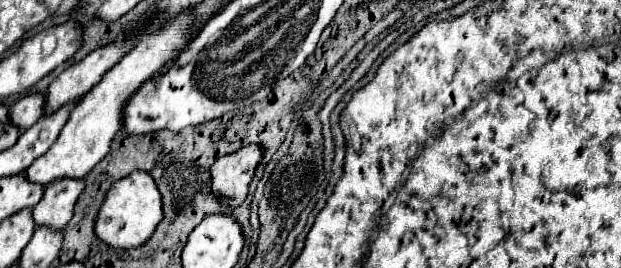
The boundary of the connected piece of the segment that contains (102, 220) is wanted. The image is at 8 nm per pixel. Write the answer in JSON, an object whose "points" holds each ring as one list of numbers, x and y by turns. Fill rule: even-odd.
{"points":[[133,170,127,178,121,178,111,186,105,194,105,200,97,212,93,230,97,238,107,242,113,248,133,248,141,246,151,238,155,232,155,226,159,224,159,218,163,218,161,208,161,194,155,186,155,180,145,170]]}

